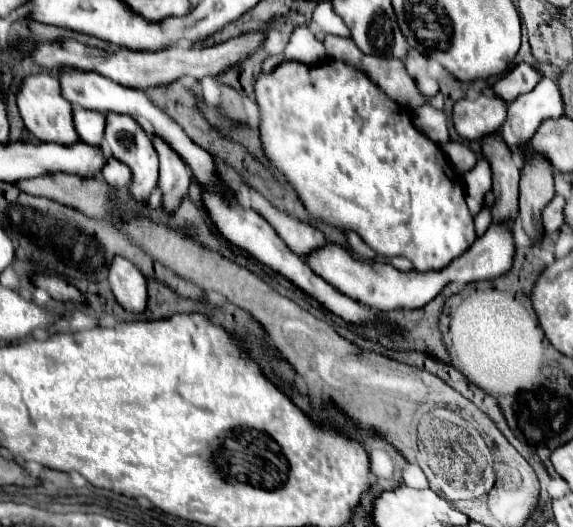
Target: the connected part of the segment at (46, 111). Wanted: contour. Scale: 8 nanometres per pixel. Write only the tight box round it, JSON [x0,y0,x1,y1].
[16,74,80,146]

